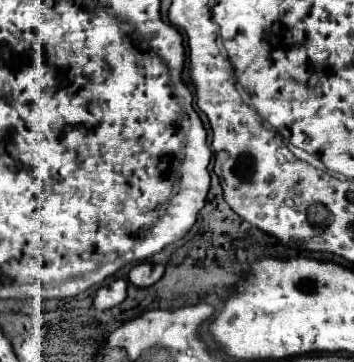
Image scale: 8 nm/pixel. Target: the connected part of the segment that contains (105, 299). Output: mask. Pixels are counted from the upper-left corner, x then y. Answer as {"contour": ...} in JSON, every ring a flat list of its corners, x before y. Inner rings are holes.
{"contour":[[114,280,108,286,102,286,94,296,94,302,92,302,94,308,96,310,110,310,110,308,118,306,126,298,126,288,128,288,126,280]]}

